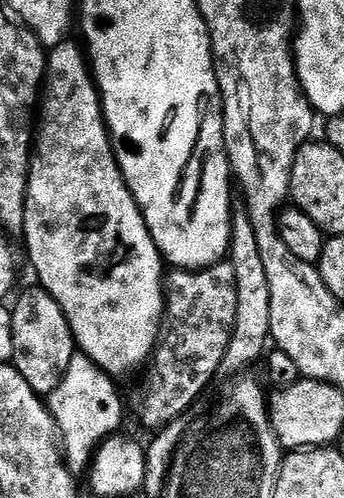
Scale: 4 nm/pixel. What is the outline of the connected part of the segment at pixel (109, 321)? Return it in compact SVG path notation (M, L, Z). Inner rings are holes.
M57 41L46 54L46 77L42 83L42 105L38 110L38 129L34 134L34 149L30 155L28 168L28 195L24 201L24 229L22 237L28 241L28 258L40 277L39 285L47 290L64 313L68 327L72 329L72 341L79 353L86 355L98 369L109 376L124 374L135 366L140 366L152 354L156 346L156 314L152 310L162 306L162 279L165 277L165 263L162 261L160 249L152 239L146 220L122 176L120 166L116 163L116 154L112 150L112 139L108 136L108 127L104 125L104 109L100 107L100 92L96 89L96 79L88 65L85 51L72 42Z

